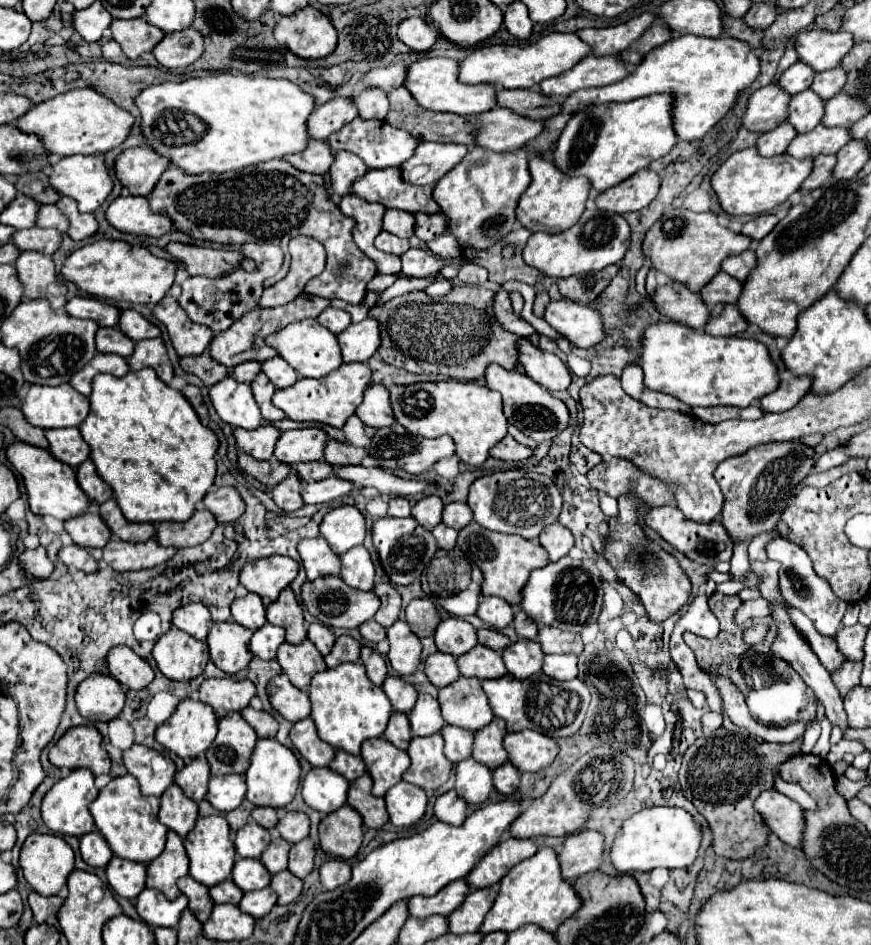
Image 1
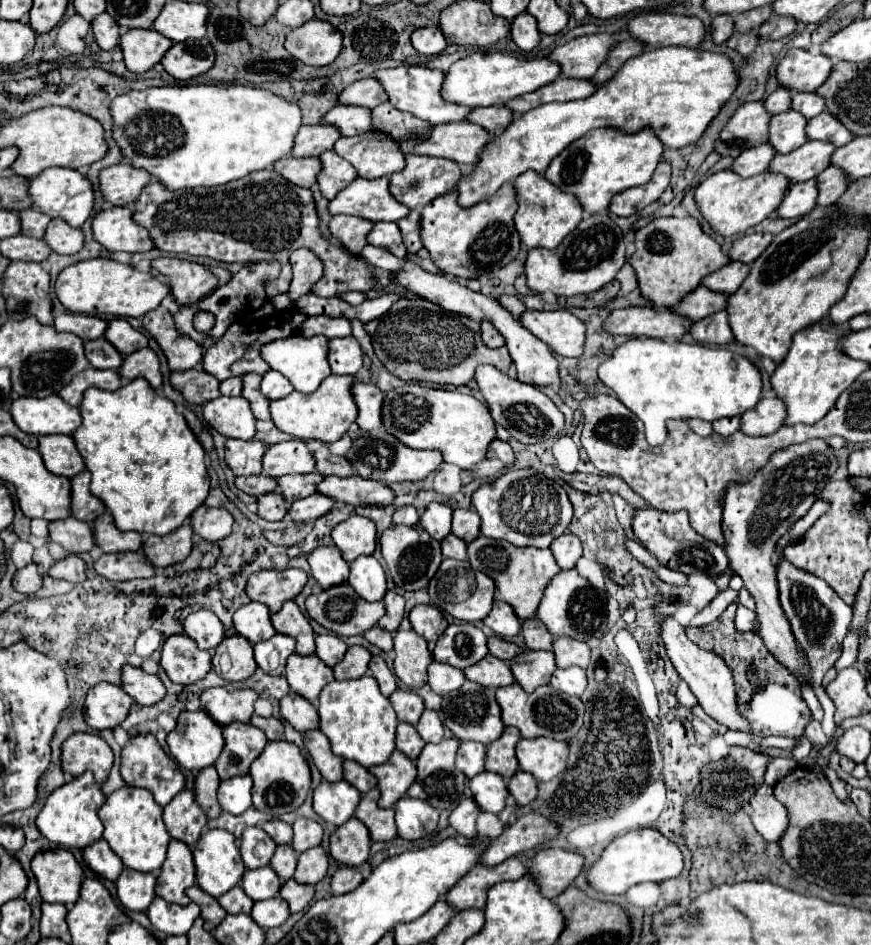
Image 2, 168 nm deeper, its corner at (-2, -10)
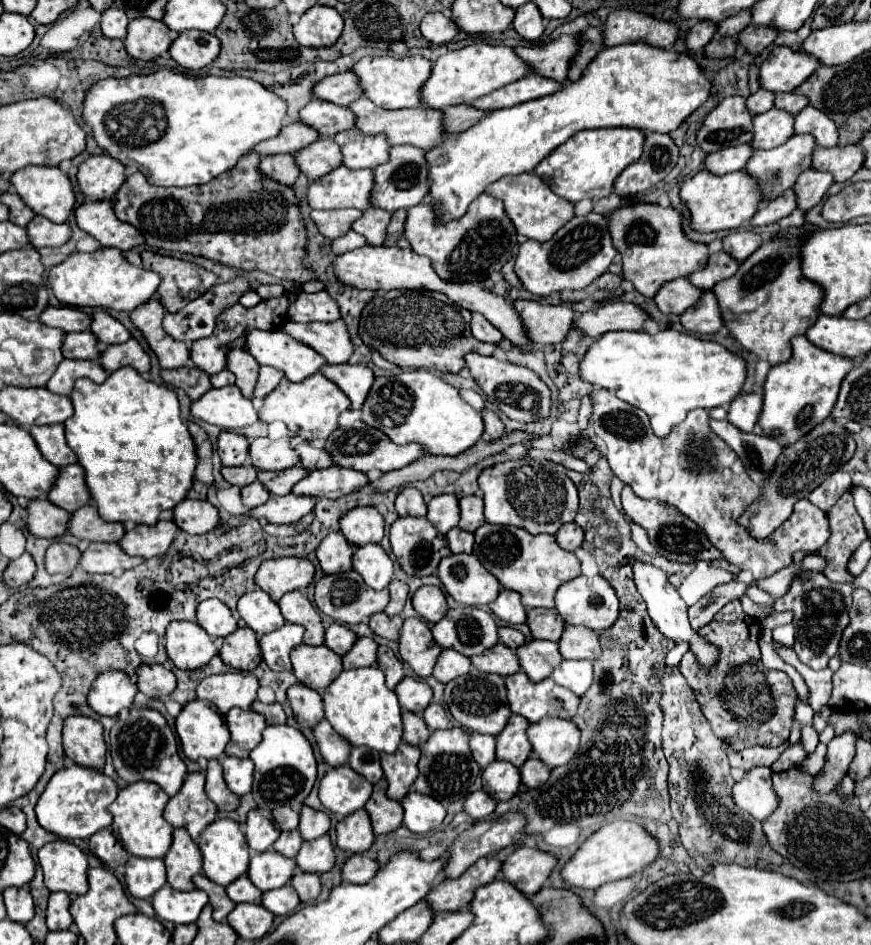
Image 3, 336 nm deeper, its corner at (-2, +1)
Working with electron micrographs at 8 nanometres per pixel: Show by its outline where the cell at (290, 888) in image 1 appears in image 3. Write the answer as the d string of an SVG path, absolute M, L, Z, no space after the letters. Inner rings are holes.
M297 873L297 875L293 875L291 885L303 903L317 899L317 895L321 891L321 881L319 881L317 873Z

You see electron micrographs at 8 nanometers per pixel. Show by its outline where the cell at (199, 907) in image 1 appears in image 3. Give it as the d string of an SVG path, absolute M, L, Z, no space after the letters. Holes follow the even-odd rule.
M203 873L195 875L195 877L193 877L193 883L195 883L197 889L201 889L201 891L205 891L205 893L209 895L209 905L213 907L213 919L215 919L215 921L225 921L225 917L227 917L227 915L233 911L233 907L235 907L235 903L227 897L225 887L209 881Z

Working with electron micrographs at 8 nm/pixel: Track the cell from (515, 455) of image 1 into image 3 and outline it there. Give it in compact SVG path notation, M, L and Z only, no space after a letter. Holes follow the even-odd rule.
M483 409L481 415L483 415L483 421L485 421L483 441L497 441L497 439L501 439L505 435L505 425L501 423L501 419L491 409Z

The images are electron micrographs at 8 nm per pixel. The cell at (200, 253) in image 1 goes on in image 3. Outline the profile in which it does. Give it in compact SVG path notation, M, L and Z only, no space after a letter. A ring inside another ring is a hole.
M143 251L141 259L145 269L151 269L161 277L161 285L157 291L167 311L175 313L181 307L185 307L189 301L199 297L197 289L199 289L201 277L197 273L195 263L177 259L171 255L161 255L155 251Z

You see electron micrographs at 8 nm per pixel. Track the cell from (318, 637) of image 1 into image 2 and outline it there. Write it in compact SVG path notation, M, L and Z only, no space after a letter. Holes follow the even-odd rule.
M327 634L327 636L317 636L315 638L315 644L317 644L317 656L327 664L327 666L335 666L337 662L343 660L345 656L345 650L347 650L347 644L339 638L339 636L333 636L333 634Z

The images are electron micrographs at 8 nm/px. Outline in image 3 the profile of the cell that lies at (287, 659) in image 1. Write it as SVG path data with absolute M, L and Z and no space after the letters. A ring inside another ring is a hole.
M305 643L297 645L291 651L291 665L293 665L293 673L297 681L319 693L333 679L337 679L337 675L343 669L341 657L335 655L331 649L327 649L325 645L311 647Z

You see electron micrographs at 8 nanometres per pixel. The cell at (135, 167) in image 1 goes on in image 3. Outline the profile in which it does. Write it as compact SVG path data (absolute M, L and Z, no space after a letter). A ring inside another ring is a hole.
M109 155L89 157L79 165L77 181L87 199L113 199L121 181L125 181L125 165Z

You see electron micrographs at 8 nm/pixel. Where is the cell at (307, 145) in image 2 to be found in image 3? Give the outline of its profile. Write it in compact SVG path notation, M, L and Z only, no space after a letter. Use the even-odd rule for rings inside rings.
M291 123L287 127L281 129L281 133L265 143L259 143L255 147L257 153L261 155L275 155L275 153L297 153L301 151L305 145L317 141L319 135L317 131L313 131L313 127L305 125L305 123Z

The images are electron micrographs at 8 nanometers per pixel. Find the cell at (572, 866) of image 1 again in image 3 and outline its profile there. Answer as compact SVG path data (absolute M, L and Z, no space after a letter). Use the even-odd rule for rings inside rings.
M523 845L517 847L511 857L505 859L501 877L511 881L513 885L517 885L519 891L531 897L545 885L555 865L557 865L557 857L553 853Z

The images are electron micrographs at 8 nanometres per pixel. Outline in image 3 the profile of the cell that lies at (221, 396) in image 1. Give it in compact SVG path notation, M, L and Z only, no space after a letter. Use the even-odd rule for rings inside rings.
M237 385L207 391L201 399L191 403L191 413L225 431L253 425L259 419L251 401L237 391Z

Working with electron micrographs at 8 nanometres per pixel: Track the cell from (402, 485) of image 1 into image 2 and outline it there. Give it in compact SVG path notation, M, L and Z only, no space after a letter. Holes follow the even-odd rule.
M359 476L323 478L317 486L317 492L345 504L353 506L387 506L393 502L393 492L383 482L371 482Z

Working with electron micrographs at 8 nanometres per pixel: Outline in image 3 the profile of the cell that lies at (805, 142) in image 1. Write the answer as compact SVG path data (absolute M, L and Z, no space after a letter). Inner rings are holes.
M793 135L787 143L769 149L769 151L755 151L753 157L749 159L745 171L753 177L757 177L759 187L763 191L763 203L771 201L771 197L779 197L785 189L793 187L793 183L797 181L799 173L811 167L811 155L813 155L815 143L813 143L813 135Z

